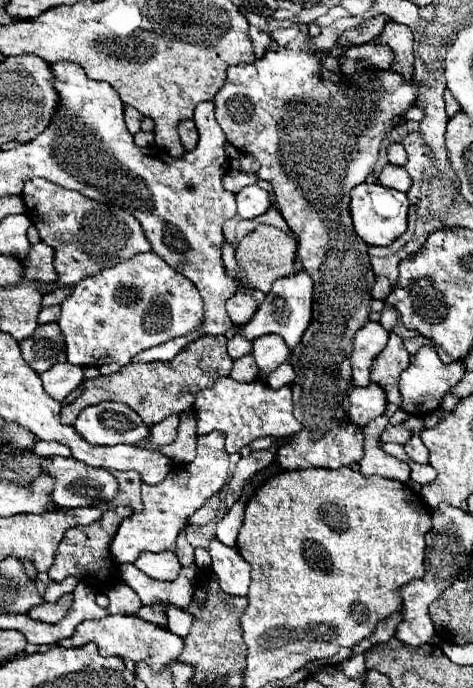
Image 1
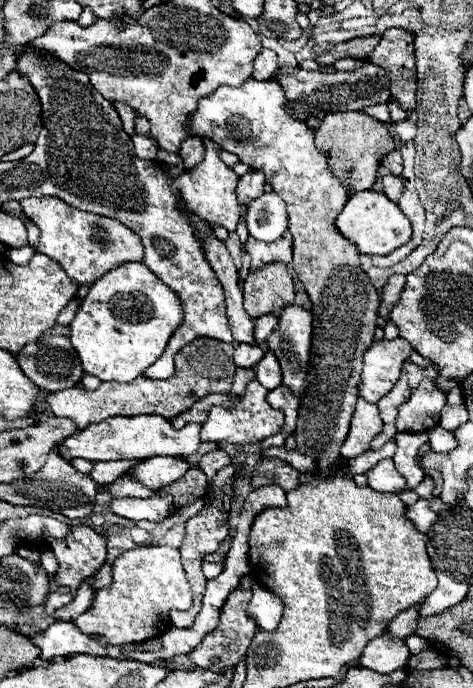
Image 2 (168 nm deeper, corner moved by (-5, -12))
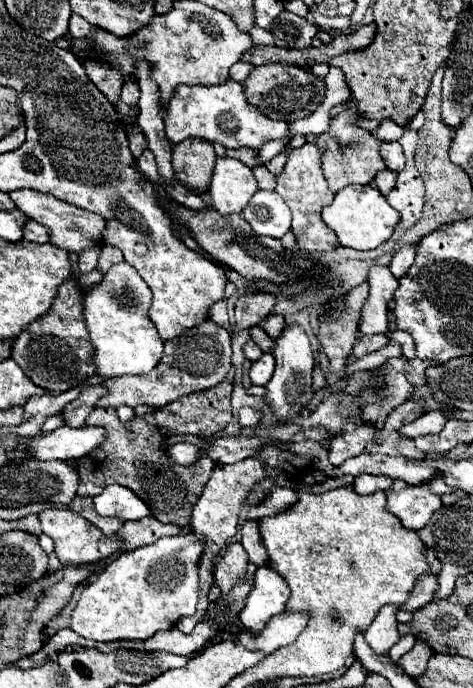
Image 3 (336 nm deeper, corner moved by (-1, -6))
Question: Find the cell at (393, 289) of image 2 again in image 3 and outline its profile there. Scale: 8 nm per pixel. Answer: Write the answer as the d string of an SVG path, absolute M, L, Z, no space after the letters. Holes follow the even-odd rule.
M404 246L404 248L400 248L396 254L394 254L394 258L392 258L392 262L390 262L390 272L396 276L396 278L402 278L406 272L408 272L408 268L412 266L412 260L414 260L414 246Z

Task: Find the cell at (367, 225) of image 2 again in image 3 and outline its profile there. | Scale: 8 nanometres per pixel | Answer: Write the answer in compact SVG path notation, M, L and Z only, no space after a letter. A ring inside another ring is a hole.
M348 186L336 192L332 204L322 208L322 220L336 232L338 244L354 250L372 250L386 242L394 226L400 222L400 214L386 202L386 198L372 186Z

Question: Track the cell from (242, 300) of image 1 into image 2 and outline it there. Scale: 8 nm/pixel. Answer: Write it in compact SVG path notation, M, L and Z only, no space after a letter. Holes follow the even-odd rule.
M274 314L256 318L254 320L254 340L256 340L256 344L264 344L266 338L270 336L270 332L276 328L276 324L278 324L278 318Z

